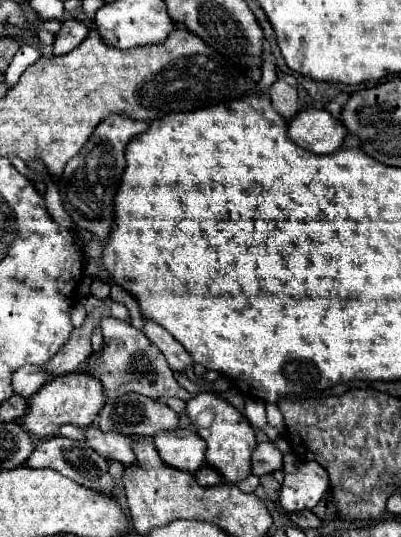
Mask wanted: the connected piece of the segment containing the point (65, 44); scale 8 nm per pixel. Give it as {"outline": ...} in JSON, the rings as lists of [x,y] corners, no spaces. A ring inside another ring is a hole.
{"outline":[[[68,19],[62,23],[62,29],[54,41],[54,55],[66,55],[68,51],[76,49],[88,35],[88,27],[76,19]]]}

